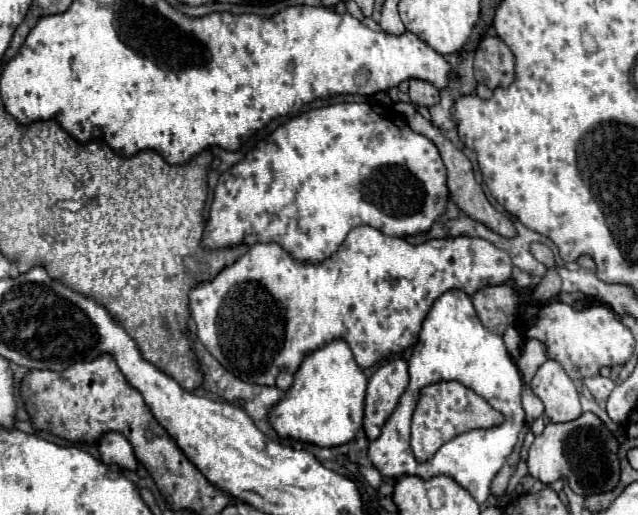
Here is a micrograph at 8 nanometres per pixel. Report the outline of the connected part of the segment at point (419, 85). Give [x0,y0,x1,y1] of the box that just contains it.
[409,79,439,107]

